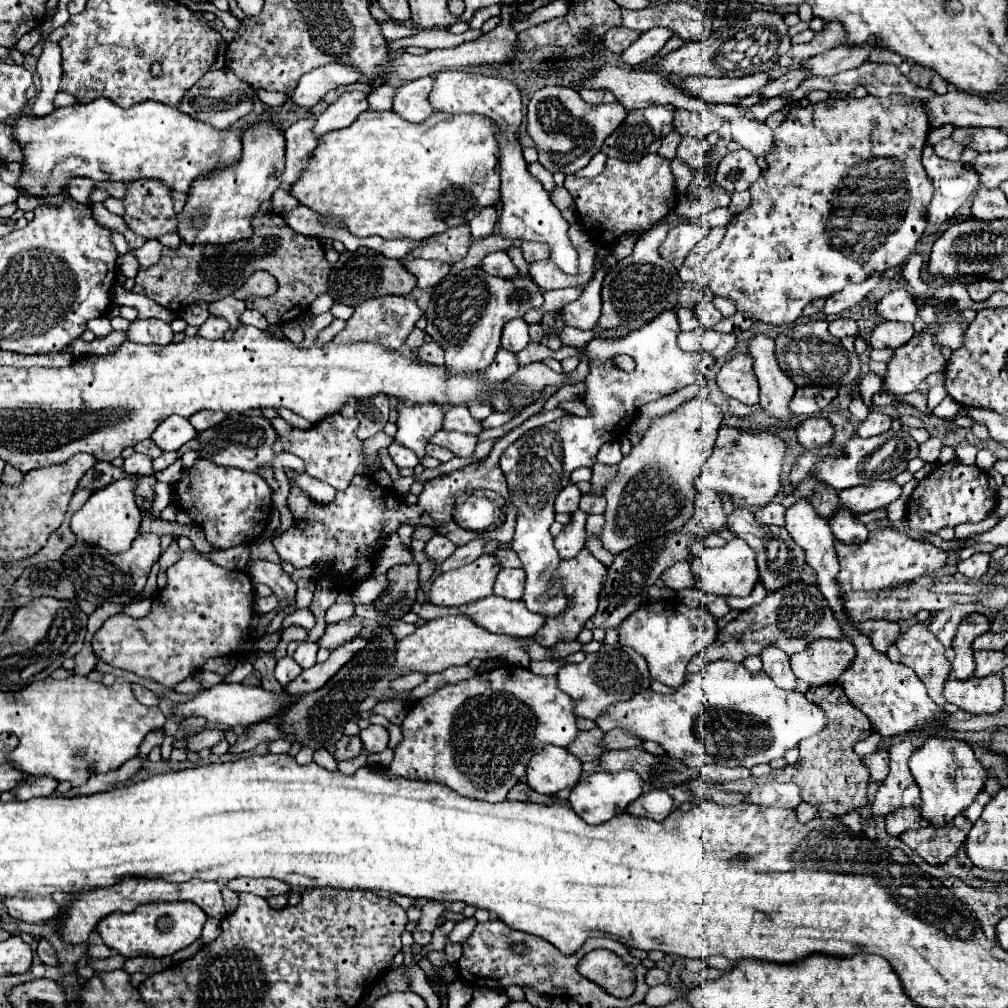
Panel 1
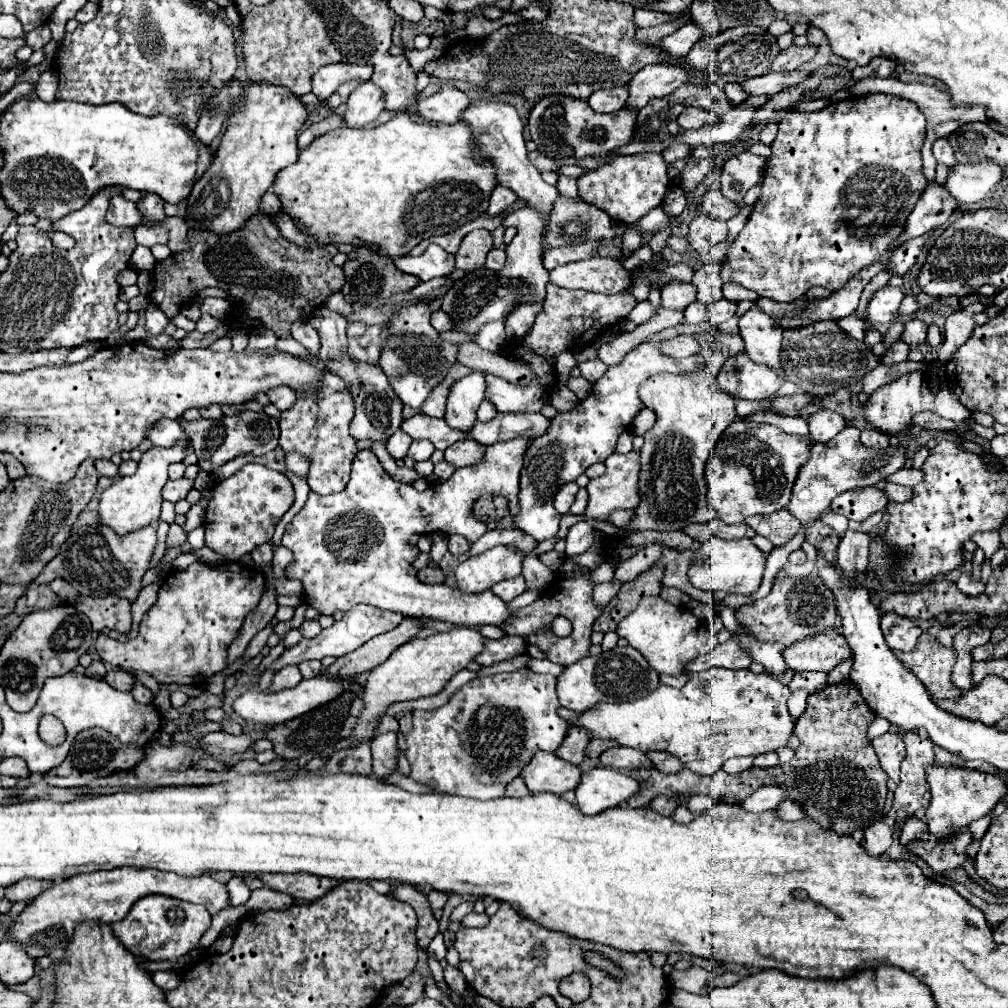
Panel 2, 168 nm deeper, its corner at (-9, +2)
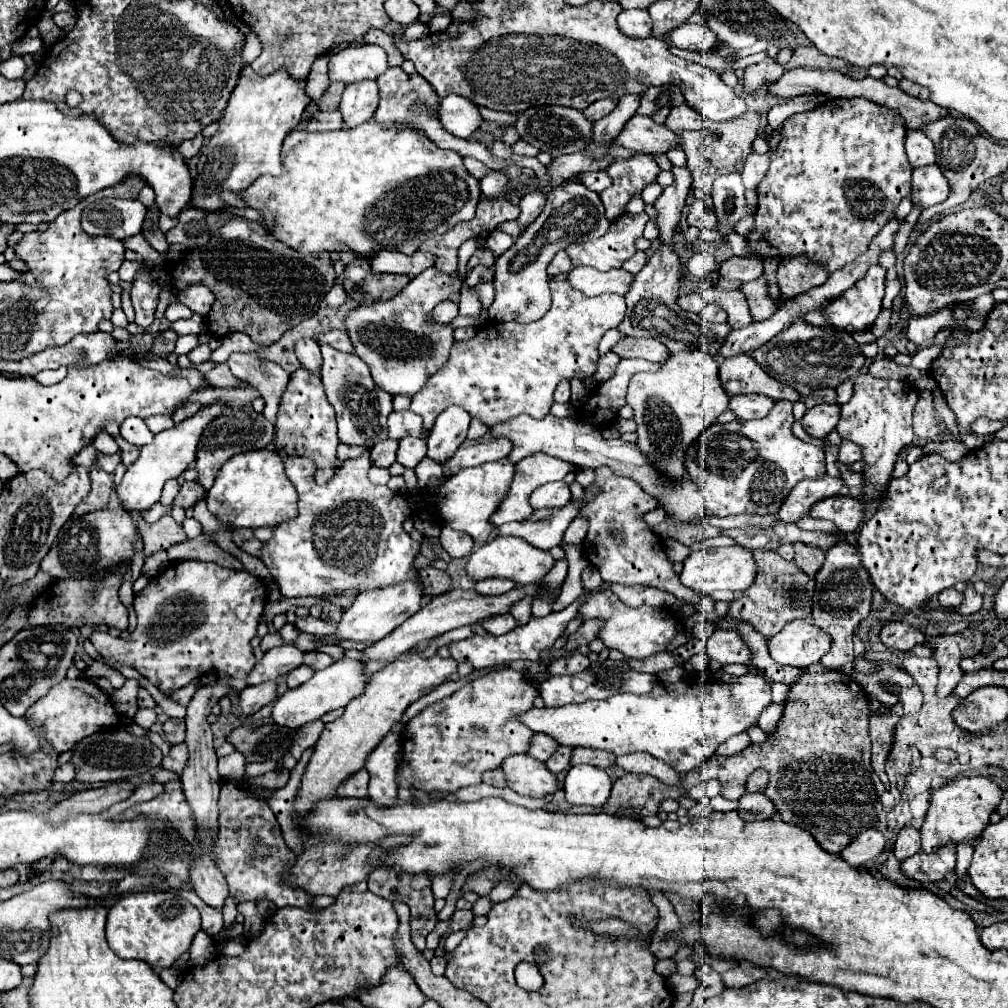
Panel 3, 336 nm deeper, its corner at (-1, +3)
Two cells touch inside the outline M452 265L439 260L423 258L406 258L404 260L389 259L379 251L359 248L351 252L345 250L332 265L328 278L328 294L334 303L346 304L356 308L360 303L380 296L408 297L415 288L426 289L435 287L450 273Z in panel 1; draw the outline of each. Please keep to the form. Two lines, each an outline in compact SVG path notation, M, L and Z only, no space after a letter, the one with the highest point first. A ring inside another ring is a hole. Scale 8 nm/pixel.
M359 248L351 252L345 250L332 265L328 278L328 294L334 303L346 304L356 308L360 303L380 296L403 296L408 297L415 288L417 279L403 266L402 260L389 259L379 251L369 248Z
M406 258L402 263L417 279L416 287L423 290L439 284L452 268L452 265L446 262L423 258Z

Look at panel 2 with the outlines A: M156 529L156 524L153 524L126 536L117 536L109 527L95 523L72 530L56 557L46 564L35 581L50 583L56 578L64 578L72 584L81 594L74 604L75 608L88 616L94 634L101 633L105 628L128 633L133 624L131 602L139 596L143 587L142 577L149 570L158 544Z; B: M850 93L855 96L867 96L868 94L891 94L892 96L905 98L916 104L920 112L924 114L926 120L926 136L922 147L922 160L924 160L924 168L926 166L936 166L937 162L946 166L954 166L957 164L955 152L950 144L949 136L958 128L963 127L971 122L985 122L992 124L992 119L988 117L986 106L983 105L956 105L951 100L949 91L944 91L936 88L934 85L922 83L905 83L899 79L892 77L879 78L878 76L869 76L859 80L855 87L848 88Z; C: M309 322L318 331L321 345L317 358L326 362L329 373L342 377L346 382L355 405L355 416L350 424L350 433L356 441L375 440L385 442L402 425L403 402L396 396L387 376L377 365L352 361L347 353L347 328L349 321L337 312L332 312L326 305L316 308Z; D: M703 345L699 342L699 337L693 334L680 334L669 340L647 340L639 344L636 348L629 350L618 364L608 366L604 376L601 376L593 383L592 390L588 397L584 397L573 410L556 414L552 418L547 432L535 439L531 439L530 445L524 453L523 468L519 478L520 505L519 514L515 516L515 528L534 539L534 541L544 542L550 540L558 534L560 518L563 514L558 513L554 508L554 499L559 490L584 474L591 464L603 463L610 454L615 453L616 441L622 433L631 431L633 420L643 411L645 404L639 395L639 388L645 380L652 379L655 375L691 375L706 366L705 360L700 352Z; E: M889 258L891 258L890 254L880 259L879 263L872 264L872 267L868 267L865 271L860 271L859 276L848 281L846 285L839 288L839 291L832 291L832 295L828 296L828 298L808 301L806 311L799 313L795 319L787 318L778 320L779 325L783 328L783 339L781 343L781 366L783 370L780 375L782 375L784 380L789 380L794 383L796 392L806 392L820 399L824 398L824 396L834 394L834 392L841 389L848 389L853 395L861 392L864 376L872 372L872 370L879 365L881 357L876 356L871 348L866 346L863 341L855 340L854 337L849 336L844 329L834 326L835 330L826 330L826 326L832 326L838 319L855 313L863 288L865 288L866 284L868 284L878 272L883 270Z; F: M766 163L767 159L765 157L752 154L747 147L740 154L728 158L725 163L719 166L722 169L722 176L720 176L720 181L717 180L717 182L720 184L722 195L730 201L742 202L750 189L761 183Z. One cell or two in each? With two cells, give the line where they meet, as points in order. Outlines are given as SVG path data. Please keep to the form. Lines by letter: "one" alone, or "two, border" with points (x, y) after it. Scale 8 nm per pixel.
A: two, border (81, 596), (113, 594), (130, 602)
B: two, border (948, 139), (941, 137), (931, 147), (931, 152), (936, 159)
C: one
D: two, border (663, 341), (662, 349), (668, 355), (679, 358), (699, 355)
E: two, border (832, 323), (829, 320), (818, 320), (807, 325), (783, 329)
F: one

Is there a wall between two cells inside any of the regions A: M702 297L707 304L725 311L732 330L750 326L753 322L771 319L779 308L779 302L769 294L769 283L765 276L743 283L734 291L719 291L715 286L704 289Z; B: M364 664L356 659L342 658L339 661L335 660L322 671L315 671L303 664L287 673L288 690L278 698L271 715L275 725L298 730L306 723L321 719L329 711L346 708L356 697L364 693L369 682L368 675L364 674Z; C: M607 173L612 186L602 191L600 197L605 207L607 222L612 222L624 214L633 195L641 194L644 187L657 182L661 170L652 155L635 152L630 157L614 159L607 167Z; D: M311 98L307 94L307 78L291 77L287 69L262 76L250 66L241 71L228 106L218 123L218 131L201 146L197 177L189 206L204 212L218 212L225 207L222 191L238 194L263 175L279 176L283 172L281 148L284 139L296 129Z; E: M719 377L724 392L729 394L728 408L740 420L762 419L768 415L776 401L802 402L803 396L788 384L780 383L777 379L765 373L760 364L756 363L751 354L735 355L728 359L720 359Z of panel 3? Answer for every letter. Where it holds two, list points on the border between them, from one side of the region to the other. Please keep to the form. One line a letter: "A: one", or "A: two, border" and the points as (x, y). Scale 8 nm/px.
A: two, border (738, 290), (744, 295), (752, 322)
B: two, border (315, 671), (309, 679), (288, 690)
C: one
D: one
E: two, border (729, 396), (737, 393), (756, 393), (768, 396), (775, 401)

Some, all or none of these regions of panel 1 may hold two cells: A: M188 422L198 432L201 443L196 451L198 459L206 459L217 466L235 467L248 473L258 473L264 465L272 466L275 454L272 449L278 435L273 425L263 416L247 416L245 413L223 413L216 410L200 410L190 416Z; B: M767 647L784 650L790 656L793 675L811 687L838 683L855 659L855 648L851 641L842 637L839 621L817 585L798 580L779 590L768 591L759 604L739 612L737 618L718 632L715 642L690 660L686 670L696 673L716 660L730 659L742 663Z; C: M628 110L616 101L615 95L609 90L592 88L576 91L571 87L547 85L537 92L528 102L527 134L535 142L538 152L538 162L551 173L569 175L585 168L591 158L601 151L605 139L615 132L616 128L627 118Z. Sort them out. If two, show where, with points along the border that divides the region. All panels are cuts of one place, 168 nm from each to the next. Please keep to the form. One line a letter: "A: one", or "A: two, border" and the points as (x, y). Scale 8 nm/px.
A: two, border (228, 413), (218, 424), (202, 429), (198, 433)
B: two, border (841, 637), (817, 637), (804, 649), (793, 653), (790, 657)
C: two, border (578, 91), (578, 94), (588, 103), (597, 104), (616, 101)

